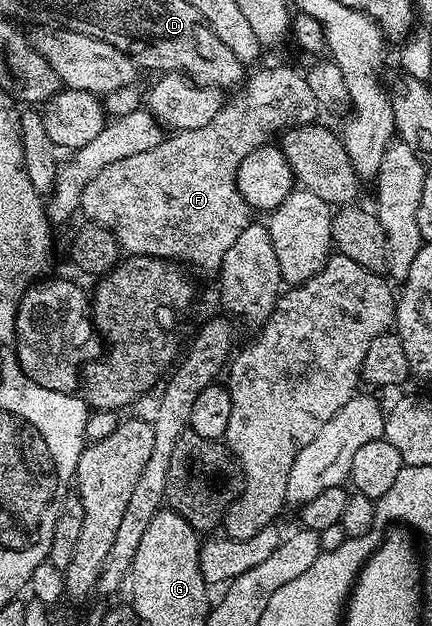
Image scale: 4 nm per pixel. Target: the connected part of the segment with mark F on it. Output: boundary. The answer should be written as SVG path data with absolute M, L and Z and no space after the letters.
M261 68L252 76L253 73L236 93L238 96L234 100L232 97L219 110L219 114L207 122L207 126L186 132L174 131L162 138L153 149L103 167L99 174L87 182L82 192L80 215L85 215L86 221L111 230L122 253L158 256L160 260L176 262L190 269L193 267L197 272L220 273L223 254L231 250L235 238L239 238L239 234L243 234L243 230L251 223L250 206L237 189L237 171L243 158L286 128L298 127L308 117L305 116L308 112L318 111L319 108L311 86L307 86L304 71Z

